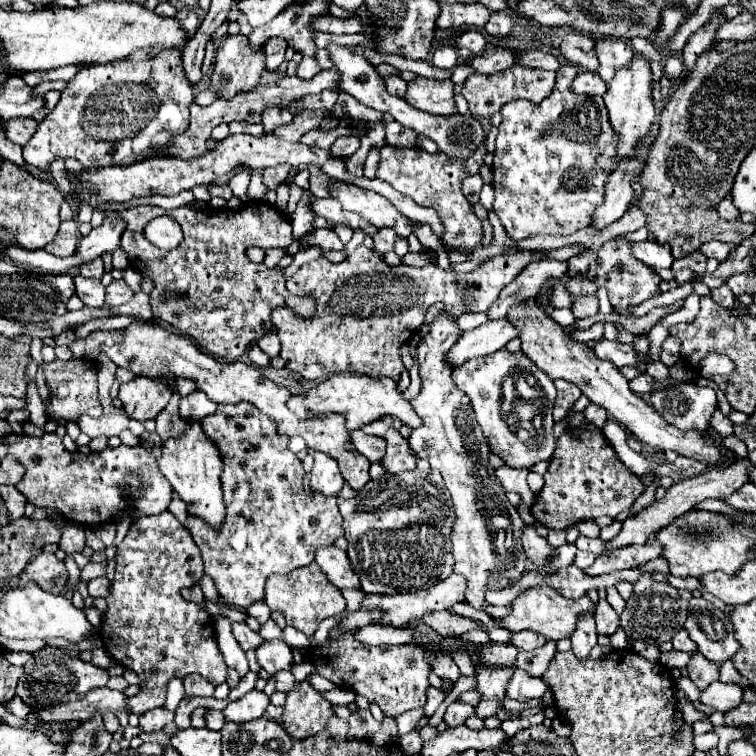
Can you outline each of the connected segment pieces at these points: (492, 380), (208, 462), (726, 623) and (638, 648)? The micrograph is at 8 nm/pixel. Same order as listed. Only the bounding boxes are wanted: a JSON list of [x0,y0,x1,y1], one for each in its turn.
[[452,349,556,469],[158,421,226,529],[684,597,740,665],[630,641,660,661]]

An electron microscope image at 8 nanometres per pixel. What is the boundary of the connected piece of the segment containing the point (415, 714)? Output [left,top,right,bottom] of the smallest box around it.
[396,708,424,735]

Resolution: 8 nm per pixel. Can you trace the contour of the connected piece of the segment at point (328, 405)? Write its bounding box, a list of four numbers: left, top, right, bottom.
[288,375,420,431]

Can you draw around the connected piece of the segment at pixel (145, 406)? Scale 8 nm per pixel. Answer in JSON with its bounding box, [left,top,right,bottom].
[118,375,170,423]

